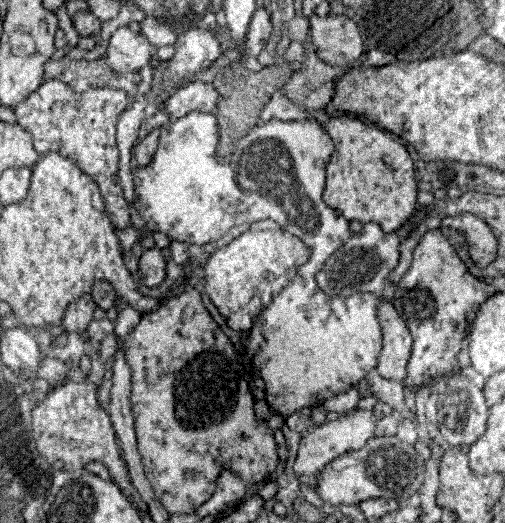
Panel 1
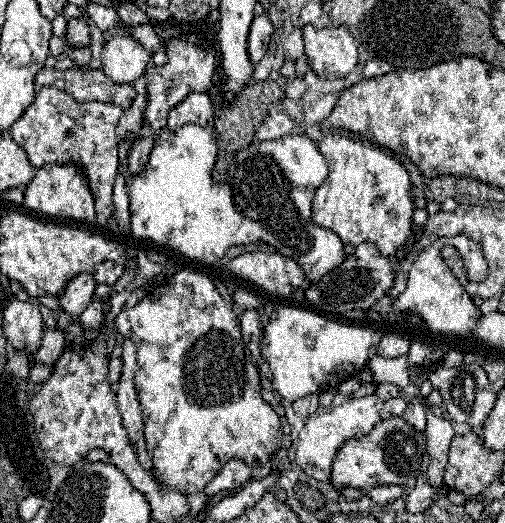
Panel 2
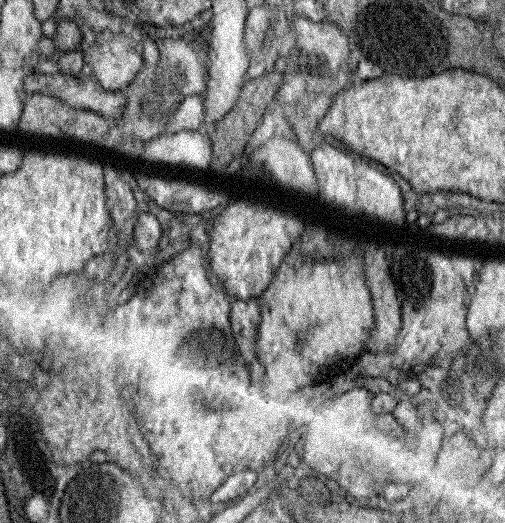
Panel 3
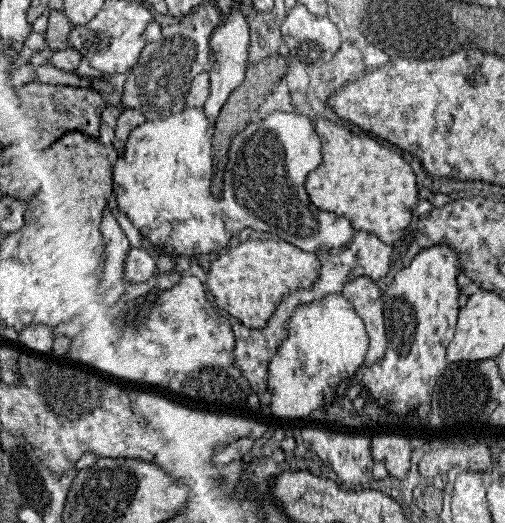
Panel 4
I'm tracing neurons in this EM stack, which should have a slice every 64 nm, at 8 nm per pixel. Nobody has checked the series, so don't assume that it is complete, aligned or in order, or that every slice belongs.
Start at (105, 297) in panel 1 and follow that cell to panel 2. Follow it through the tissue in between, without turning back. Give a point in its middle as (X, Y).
(110, 272)

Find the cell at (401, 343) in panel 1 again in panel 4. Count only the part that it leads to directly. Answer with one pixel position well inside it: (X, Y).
(366, 297)

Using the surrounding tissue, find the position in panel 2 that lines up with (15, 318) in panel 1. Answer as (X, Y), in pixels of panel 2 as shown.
(22, 297)

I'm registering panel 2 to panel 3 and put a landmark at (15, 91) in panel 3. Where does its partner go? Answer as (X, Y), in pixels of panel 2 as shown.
(23, 84)

